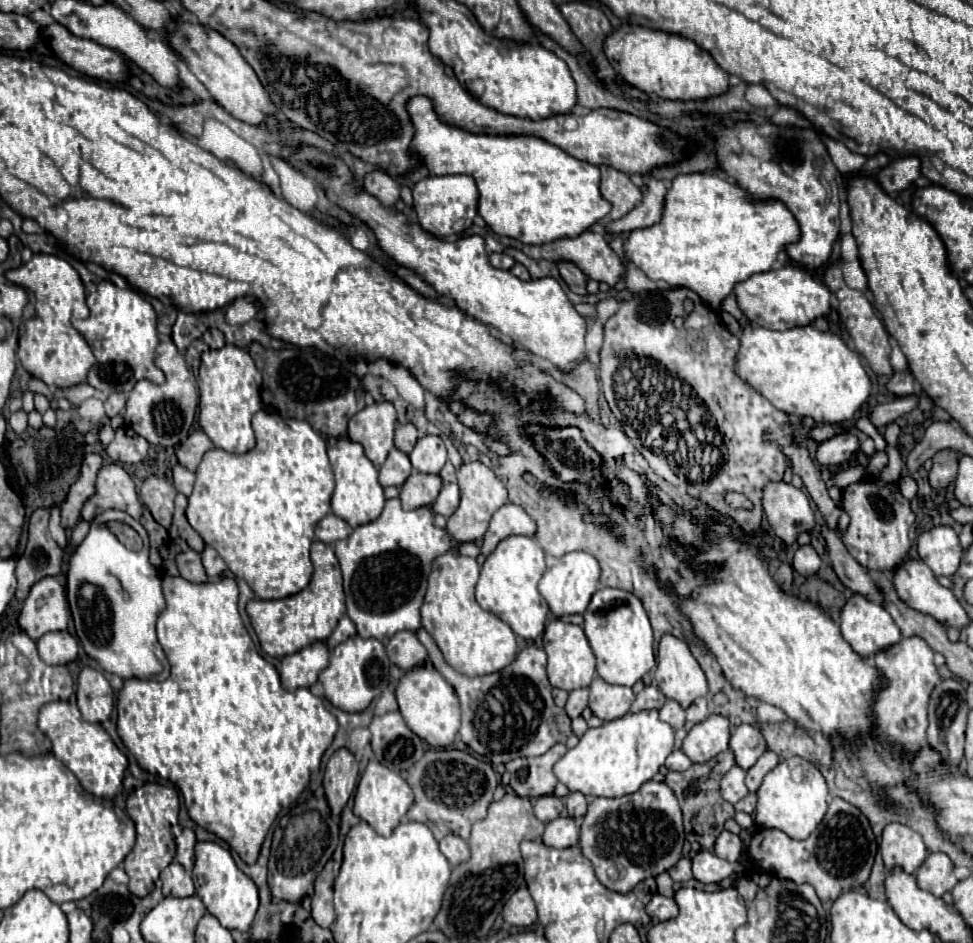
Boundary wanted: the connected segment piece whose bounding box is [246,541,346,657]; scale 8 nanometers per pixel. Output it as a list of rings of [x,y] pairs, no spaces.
[[[314,541],[310,547],[310,559],[314,563],[314,573],[306,589],[286,599],[278,601],[252,599],[246,605],[246,613],[250,615],[261,650],[270,657],[286,657],[292,655],[294,651],[300,651],[302,647],[308,647],[310,643],[326,641],[332,635],[334,627],[338,625],[338,619],[342,619],[342,615],[346,613],[342,573],[334,549],[322,541]]]

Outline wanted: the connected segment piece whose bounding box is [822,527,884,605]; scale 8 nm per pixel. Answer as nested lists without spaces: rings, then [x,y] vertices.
[[[822,529],[822,535],[826,537],[828,543],[828,551],[830,551],[830,561],[834,571],[838,573],[838,579],[852,591],[858,595],[864,595],[866,599],[870,599],[872,603],[884,605],[882,603],[882,591],[878,591],[878,585],[874,583],[872,575],[846,551],[842,539],[830,531],[830,529]]]

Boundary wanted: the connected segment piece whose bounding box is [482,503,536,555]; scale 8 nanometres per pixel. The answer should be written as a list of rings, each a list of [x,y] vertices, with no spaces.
[[[506,503],[492,515],[490,527],[484,535],[482,553],[490,555],[490,551],[494,551],[494,547],[510,535],[528,535],[528,537],[532,537],[534,533],[536,533],[536,521],[520,505]]]

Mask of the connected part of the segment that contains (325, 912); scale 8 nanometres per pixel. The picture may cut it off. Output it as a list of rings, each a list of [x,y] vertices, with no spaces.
[[[333,860],[328,861],[320,877],[316,879],[312,895],[311,917],[320,927],[330,927],[334,923],[334,905],[332,905],[332,883],[337,874],[333,870]]]

